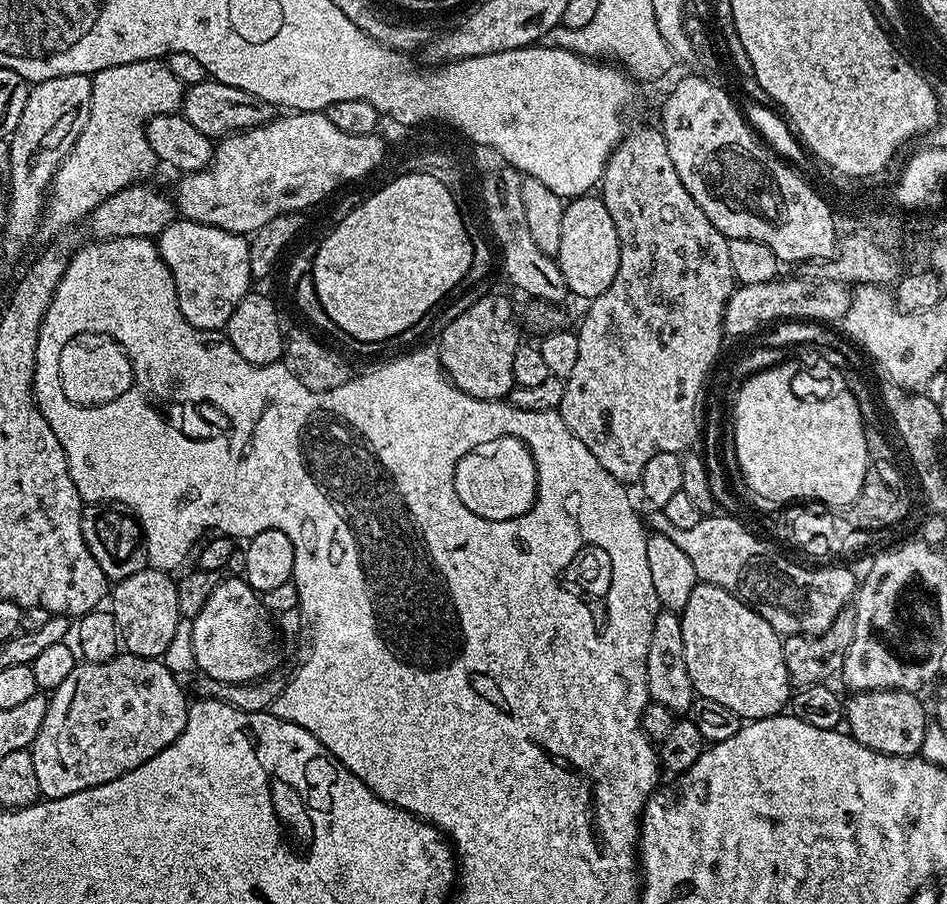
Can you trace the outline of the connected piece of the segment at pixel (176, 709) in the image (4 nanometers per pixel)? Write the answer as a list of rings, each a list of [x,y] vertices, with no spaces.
[[[117,654],[104,664],[77,663],[62,686],[51,689],[42,730],[31,746],[34,774],[38,777],[41,797],[49,800],[66,798],[142,766],[154,754],[166,750],[182,734],[188,721],[189,697],[184,697],[176,676],[163,659],[147,660],[145,656]]]

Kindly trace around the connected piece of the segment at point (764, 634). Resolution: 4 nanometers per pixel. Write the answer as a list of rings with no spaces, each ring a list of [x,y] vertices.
[[[697,582],[694,594],[690,594],[690,602],[679,613],[679,618],[682,622],[682,654],[686,654],[686,670],[697,696],[730,706],[744,722],[779,716],[789,707],[794,685],[786,670],[783,639],[750,605],[718,586]]]

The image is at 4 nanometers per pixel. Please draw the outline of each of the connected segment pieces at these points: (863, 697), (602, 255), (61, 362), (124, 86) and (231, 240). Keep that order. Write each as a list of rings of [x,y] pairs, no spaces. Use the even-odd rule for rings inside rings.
[[[894,688],[886,692],[857,692],[849,697],[846,700],[846,728],[855,740],[862,742],[862,746],[887,756],[919,753],[930,716],[924,713],[924,704],[917,693]]]
[[[572,198],[564,206],[564,243],[556,251],[554,257],[557,264],[562,266],[564,281],[571,295],[588,296],[595,298],[603,294],[604,289],[610,286],[612,273],[620,268],[620,243],[618,230],[614,230],[610,210],[604,208],[604,201],[599,198]]]
[[[97,326],[71,329],[66,337],[67,341],[56,359],[57,384],[60,384],[65,403],[77,411],[92,411],[92,408],[116,404],[120,396],[124,396],[122,392],[136,394],[141,383],[139,373],[128,368],[120,350],[104,340],[104,332],[97,330]]]
[[[163,59],[110,66],[107,72],[97,72],[91,79],[89,121],[53,175],[47,194],[47,223],[83,221],[106,198],[118,194],[118,190],[147,181],[158,161],[154,150],[150,150],[150,142],[146,142],[144,129],[150,118],[176,112],[186,89],[174,74],[166,71]]]
[[[177,218],[173,220],[166,230],[162,230],[158,237],[160,259],[164,261],[164,267],[174,278],[174,286],[178,294],[178,306],[190,322],[190,326],[201,328],[207,332],[214,332],[223,329],[227,325],[230,314],[242,302],[242,298],[250,290],[250,282],[254,277],[250,270],[250,240],[247,235],[230,230],[222,230],[218,226],[206,226],[202,222],[194,222]]]

